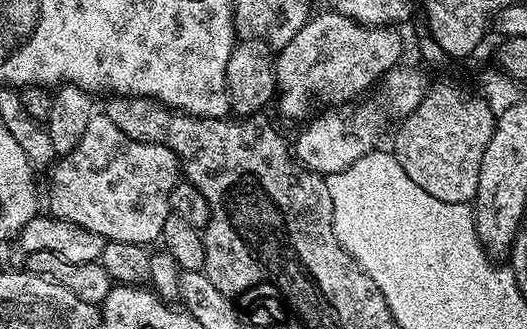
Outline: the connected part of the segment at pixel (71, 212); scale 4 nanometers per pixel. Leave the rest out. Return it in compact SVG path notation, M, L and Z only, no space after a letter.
M93 114L81 142L50 169L49 175L55 187L56 213L62 219L101 234L104 241L151 246L162 237L165 218L172 215L171 192L181 169L173 150L137 142L121 134L107 116Z

